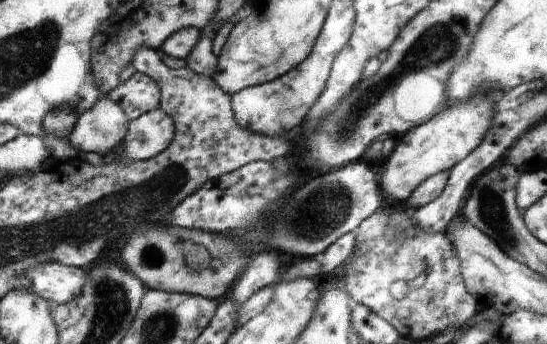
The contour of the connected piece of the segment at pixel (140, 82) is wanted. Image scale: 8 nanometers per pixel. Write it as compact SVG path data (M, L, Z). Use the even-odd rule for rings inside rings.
M137 71L105 96L115 101L130 120L161 106L161 88L158 82Z

